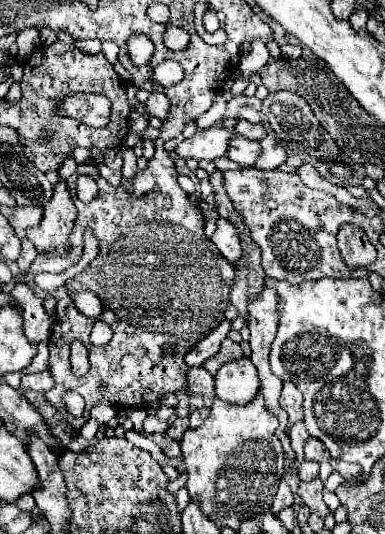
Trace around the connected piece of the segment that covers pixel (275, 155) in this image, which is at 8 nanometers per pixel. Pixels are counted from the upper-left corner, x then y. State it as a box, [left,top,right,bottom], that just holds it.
[256,134,288,170]

